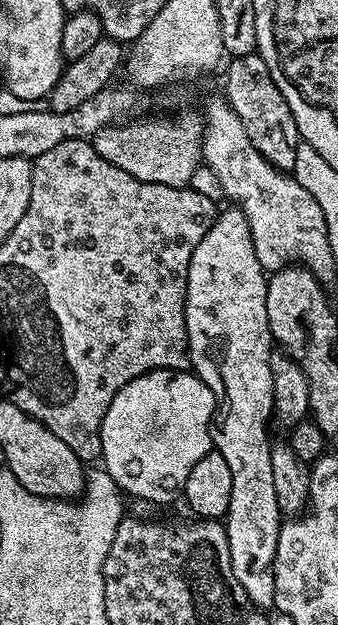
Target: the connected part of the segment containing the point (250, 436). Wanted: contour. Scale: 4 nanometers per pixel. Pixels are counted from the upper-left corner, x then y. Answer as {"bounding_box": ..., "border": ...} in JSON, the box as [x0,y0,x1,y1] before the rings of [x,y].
{"bounding_box":[185,205,283,609],"border":[[[229,205],[218,214],[217,219],[211,225],[211,229],[207,229],[207,233],[203,237],[203,241],[199,241],[199,245],[195,245],[195,253],[191,253],[191,261],[189,262],[189,272],[187,273],[187,297],[185,298],[185,324],[187,325],[187,341],[189,342],[189,367],[193,374],[200,377],[203,382],[211,389],[211,393],[215,397],[217,407],[213,410],[213,422],[209,428],[211,437],[213,438],[213,450],[223,453],[223,457],[227,461],[228,467],[231,469],[231,505],[227,509],[225,518],[223,520],[223,526],[227,533],[227,545],[231,549],[231,569],[235,569],[235,578],[239,581],[239,585],[243,585],[243,589],[247,592],[247,597],[254,603],[255,606],[262,609],[272,608],[275,604],[275,577],[273,576],[273,562],[275,561],[275,553],[277,552],[277,546],[279,545],[279,529],[283,522],[283,513],[279,509],[279,501],[275,497],[275,473],[271,469],[271,453],[273,452],[274,444],[269,443],[269,423],[271,427],[271,420],[273,419],[273,374],[271,373],[271,361],[269,356],[274,350],[275,344],[273,342],[273,334],[269,328],[269,322],[267,321],[267,285],[269,280],[267,278],[267,272],[263,269],[263,265],[259,265],[259,257],[255,257],[255,241],[251,241],[251,225],[247,225],[247,217],[242,213],[240,207],[236,205]]]}

